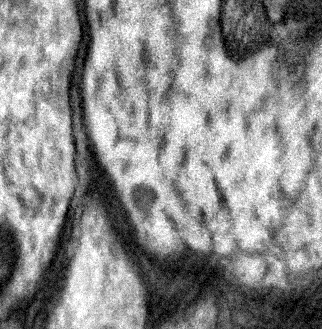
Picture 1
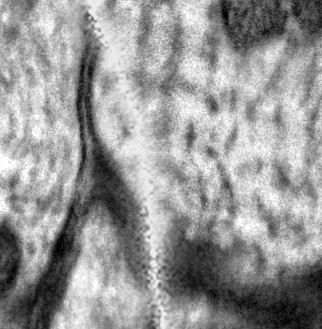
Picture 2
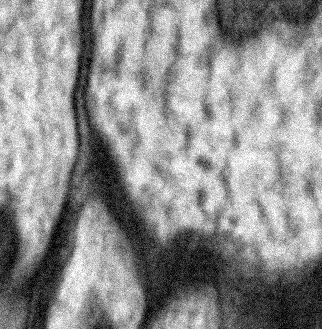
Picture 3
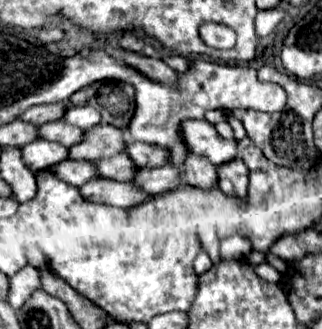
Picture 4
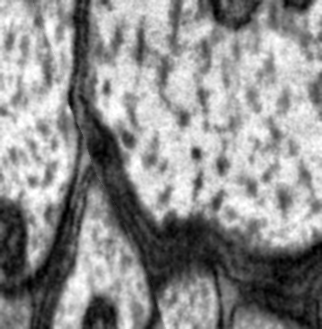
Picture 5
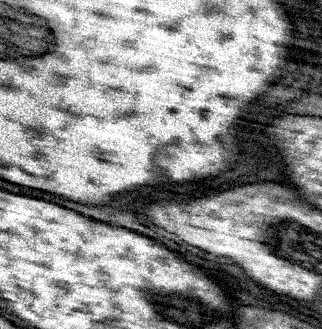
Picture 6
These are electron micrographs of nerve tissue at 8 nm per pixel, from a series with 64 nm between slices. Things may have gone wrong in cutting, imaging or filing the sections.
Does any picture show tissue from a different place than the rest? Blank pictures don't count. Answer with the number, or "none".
4

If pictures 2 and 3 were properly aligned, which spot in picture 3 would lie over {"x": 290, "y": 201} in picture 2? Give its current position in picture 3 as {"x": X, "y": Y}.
{"x": 290, "y": 203}

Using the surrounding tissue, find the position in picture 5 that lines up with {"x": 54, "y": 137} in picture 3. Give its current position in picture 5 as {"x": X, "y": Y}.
{"x": 57, "y": 146}

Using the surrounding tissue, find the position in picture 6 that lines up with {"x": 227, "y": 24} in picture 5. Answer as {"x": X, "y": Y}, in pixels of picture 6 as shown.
{"x": 57, "y": 50}

